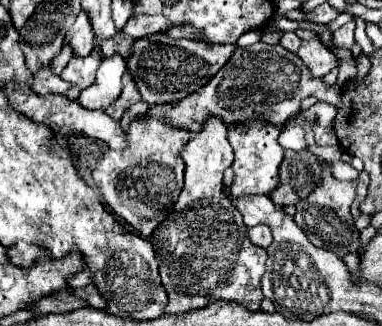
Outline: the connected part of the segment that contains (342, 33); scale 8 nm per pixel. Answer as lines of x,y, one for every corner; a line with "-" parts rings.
349,22
345,24
343,28
339,28
335,34
333,34
333,46
339,46
339,48
349,48
355,40
353,40
353,32
355,32
355,22

